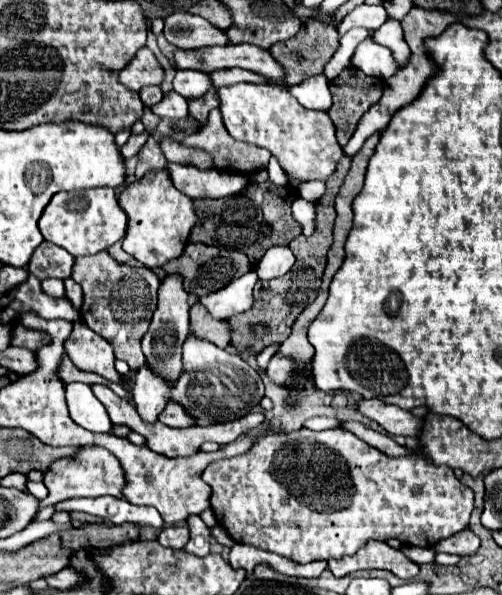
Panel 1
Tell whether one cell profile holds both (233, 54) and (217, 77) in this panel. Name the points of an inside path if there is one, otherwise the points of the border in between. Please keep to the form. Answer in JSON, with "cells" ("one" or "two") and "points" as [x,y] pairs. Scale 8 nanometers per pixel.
{"cells":"two","points":[[210,74],[212,71],[220,69],[241,67],[252,73],[257,73],[257,76],[262,76],[265,80],[270,80],[277,84]]}

